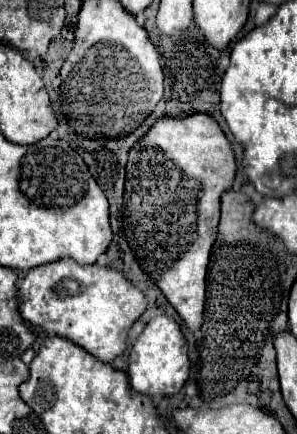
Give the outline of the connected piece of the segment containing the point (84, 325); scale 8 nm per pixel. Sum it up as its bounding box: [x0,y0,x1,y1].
[17,259,147,363]

